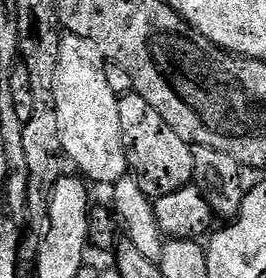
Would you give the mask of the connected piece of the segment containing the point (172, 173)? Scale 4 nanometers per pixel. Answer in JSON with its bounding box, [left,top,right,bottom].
[118,92,194,200]

